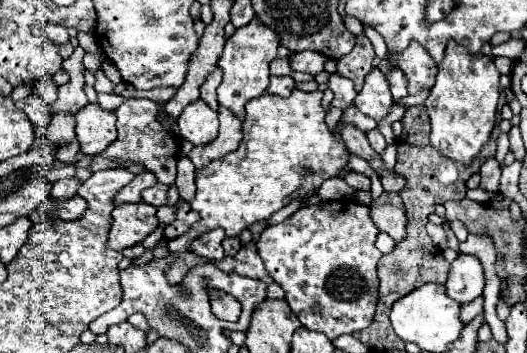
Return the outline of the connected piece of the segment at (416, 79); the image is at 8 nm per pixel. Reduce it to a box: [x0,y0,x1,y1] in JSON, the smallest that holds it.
[388,40,438,94]

